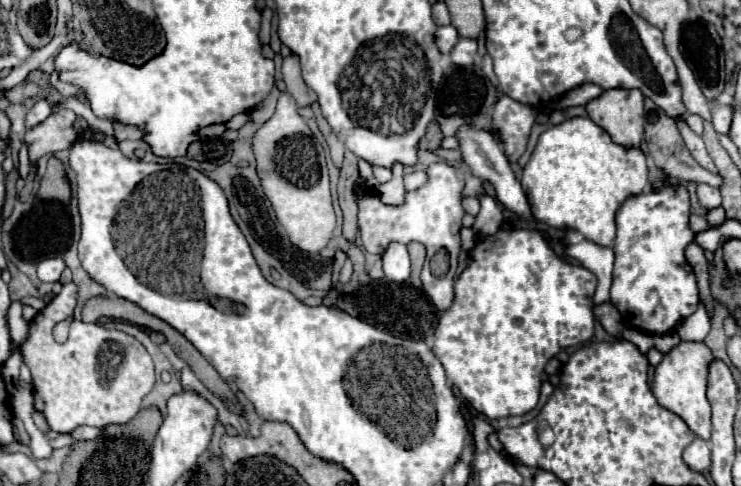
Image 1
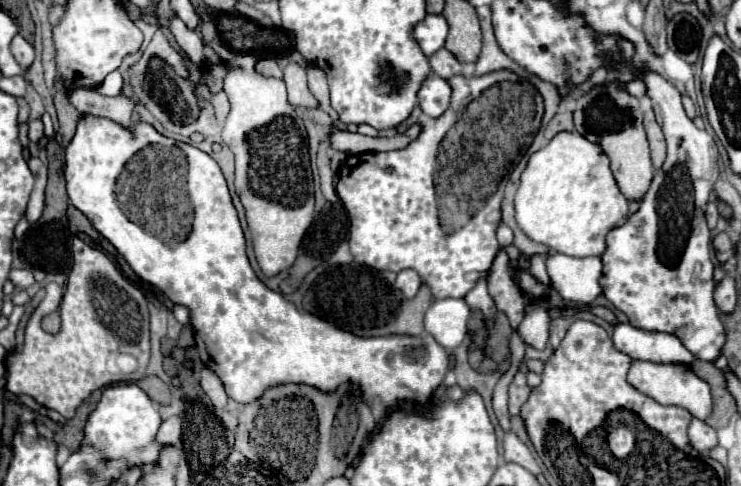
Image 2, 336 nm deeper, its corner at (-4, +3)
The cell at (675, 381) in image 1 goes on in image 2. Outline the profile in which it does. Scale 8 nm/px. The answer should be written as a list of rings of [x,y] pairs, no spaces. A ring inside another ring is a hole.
[[[633,361],[627,373],[627,381],[641,393],[649,395],[661,405],[677,405],[687,409],[697,419],[707,419],[711,413],[711,391],[709,385],[699,379],[687,365],[661,365],[653,361]]]

